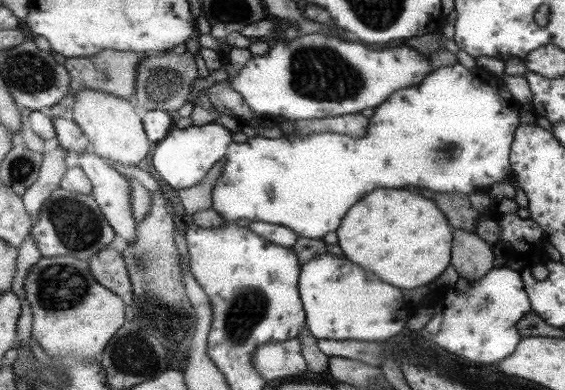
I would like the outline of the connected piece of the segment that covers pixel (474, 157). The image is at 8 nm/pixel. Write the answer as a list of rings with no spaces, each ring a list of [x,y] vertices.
[[[450,64],[435,67],[433,72],[429,73],[421,83],[394,92],[392,96],[385,101],[385,104],[376,107],[374,114],[368,118],[368,132],[364,138],[351,137],[347,138],[349,142],[345,142],[345,135],[343,134],[323,132],[319,134],[309,134],[309,136],[295,136],[295,138],[287,138],[287,136],[284,136],[275,139],[264,137],[245,139],[237,137],[225,128],[225,126],[216,122],[201,126],[192,125],[183,130],[175,126],[170,130],[168,137],[157,143],[157,148],[154,150],[153,168],[155,168],[155,170],[159,172],[159,176],[176,191],[191,188],[199,184],[209,171],[217,169],[217,182],[215,182],[213,192],[211,192],[211,199],[213,199],[211,208],[217,211],[226,221],[236,222],[237,220],[250,220],[251,222],[259,221],[277,224],[279,226],[285,226],[285,228],[291,228],[291,230],[296,232],[298,237],[319,240],[323,239],[329,232],[336,232],[336,230],[340,228],[344,217],[347,216],[347,210],[351,209],[351,206],[353,206],[355,202],[359,202],[365,194],[369,194],[371,190],[375,190],[375,188],[379,188],[379,186],[381,186],[381,188],[405,188],[405,186],[411,184],[411,186],[429,188],[429,190],[435,190],[435,192],[471,195],[477,192],[489,192],[491,186],[496,182],[504,183],[509,181],[510,176],[512,176],[512,142],[516,139],[517,126],[519,126],[519,110],[521,110],[519,100],[513,100],[511,92],[507,92],[507,88],[503,86],[503,81],[499,82],[499,80],[493,78],[493,76],[483,78],[479,72],[467,70],[467,66],[463,68],[461,64],[455,64],[455,66]]]

